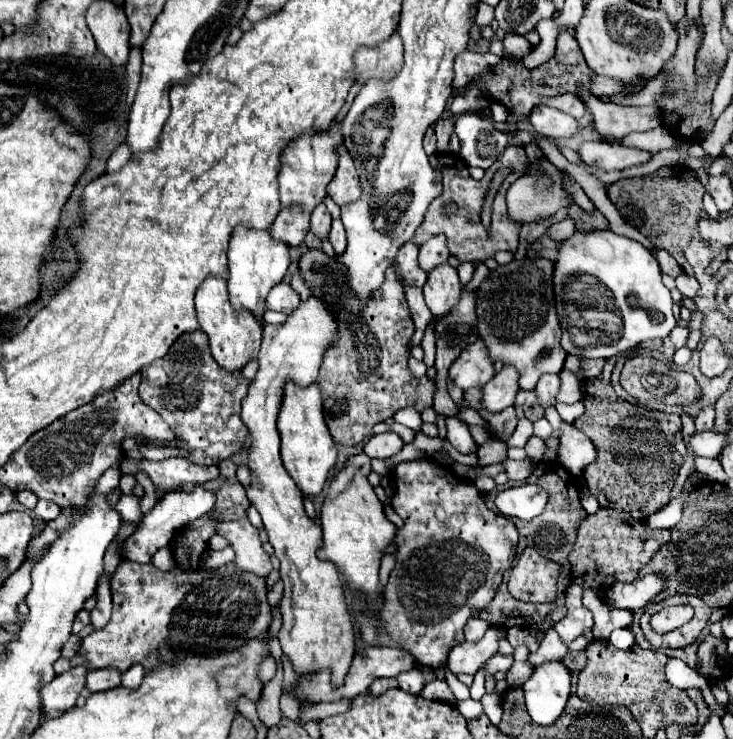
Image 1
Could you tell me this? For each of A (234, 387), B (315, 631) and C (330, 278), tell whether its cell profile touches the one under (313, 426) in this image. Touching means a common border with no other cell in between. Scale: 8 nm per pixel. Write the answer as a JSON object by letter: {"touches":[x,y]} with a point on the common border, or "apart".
{"A":"apart","B":{"touches":[279,434]},"C":{"touches":[323,413]}}

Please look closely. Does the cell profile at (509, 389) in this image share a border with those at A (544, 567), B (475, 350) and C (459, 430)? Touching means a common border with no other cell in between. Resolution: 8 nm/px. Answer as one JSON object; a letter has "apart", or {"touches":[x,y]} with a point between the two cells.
{"A":"apart","B":{"touches":[488,381]},"C":"apart"}

